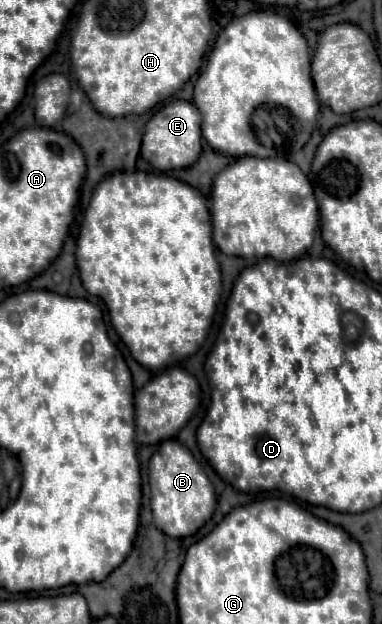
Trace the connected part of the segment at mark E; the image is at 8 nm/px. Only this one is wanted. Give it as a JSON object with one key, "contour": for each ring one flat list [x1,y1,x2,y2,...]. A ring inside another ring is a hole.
{"contour":[[183,99,171,101,165,107,161,107,145,125,141,157,149,161,155,169,171,171,189,167,197,161,199,153,201,153,201,113,193,103]]}

